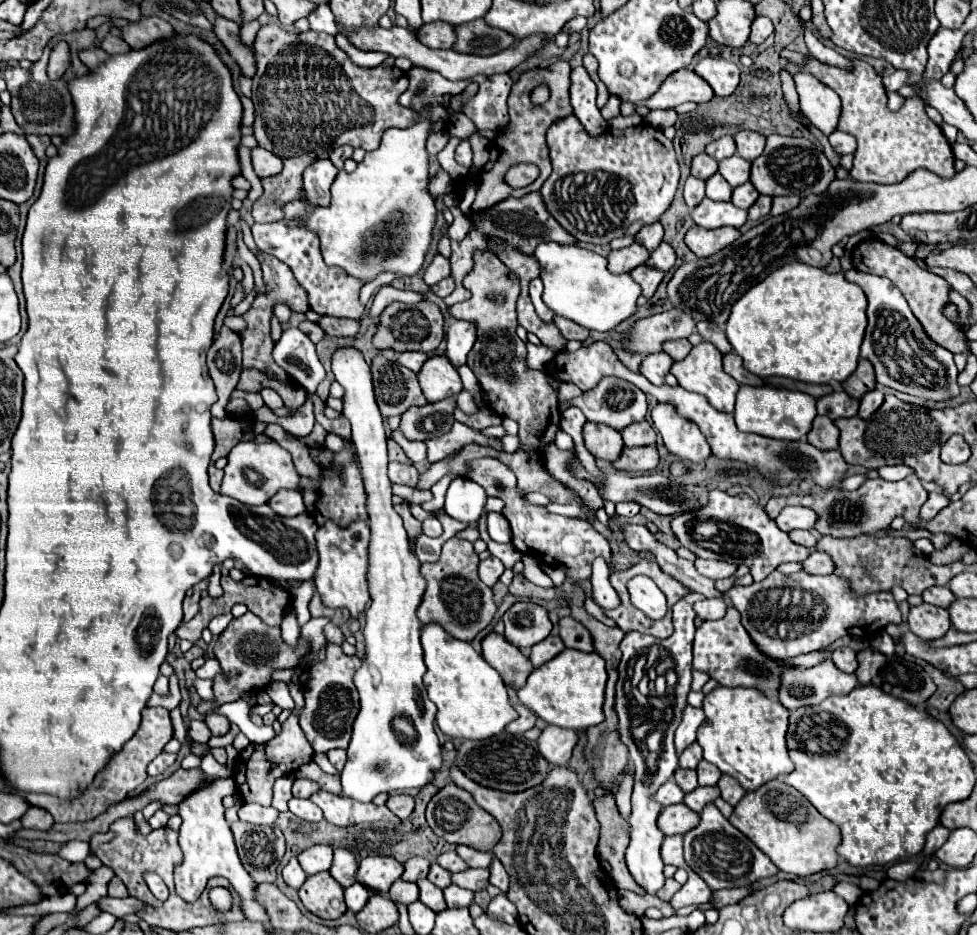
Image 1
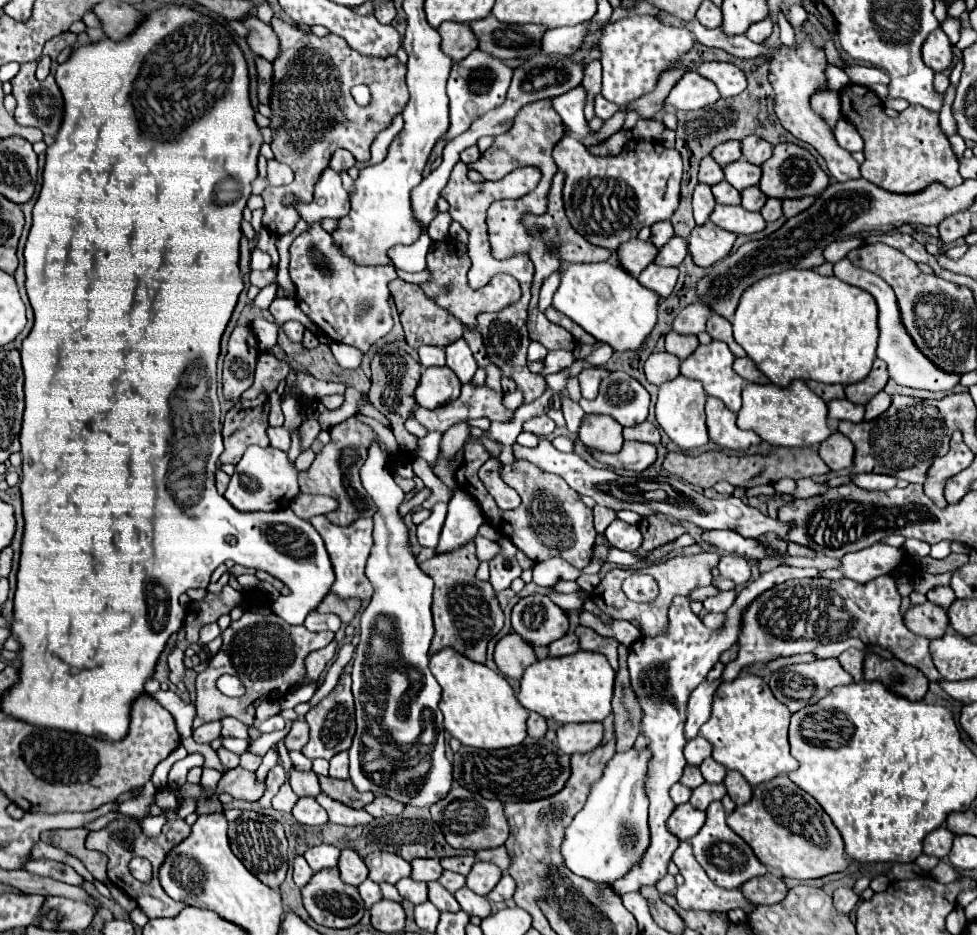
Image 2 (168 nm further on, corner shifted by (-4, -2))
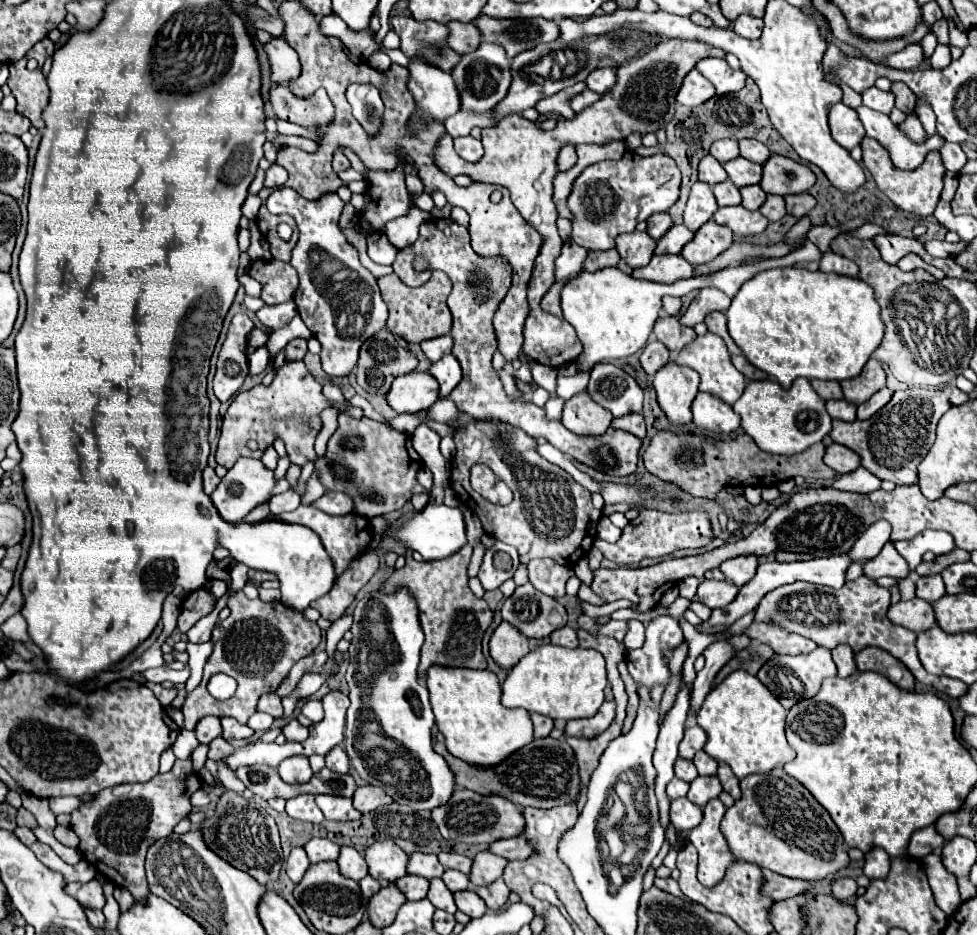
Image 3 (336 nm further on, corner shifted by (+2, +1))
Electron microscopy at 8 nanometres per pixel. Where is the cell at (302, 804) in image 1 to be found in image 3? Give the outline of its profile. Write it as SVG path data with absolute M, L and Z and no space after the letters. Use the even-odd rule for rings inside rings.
M298 795L294 799L288 799L286 801L286 813L292 819L300 819L300 821L310 821L310 823L322 823L324 821L322 811L314 803L314 795Z

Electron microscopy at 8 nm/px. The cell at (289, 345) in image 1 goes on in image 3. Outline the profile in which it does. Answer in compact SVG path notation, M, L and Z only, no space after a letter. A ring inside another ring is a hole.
M286 301L280 305L264 305L262 309L256 311L256 317L260 319L260 323L272 331L288 325L294 315L296 315L296 303L294 301Z

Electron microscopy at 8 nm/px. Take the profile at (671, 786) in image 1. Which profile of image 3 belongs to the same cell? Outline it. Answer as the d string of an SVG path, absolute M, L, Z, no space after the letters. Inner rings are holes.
M674 777L674 779L668 783L666 793L668 793L668 797L670 797L670 799L678 799L678 797L686 797L688 789L690 789L690 783L680 781L678 777Z

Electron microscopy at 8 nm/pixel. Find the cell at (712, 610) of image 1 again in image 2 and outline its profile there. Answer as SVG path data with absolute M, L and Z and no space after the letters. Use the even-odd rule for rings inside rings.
M730 590L730 592L720 592L718 596L712 596L712 598L706 598L704 600L704 610L706 612L726 612L736 600L736 592Z

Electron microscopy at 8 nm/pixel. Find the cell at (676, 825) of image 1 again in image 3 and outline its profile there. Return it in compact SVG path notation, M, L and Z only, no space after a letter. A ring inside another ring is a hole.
M686 797L674 799L670 805L670 821L680 835L686 835L690 829L698 827L702 817L704 817L702 807L690 803Z

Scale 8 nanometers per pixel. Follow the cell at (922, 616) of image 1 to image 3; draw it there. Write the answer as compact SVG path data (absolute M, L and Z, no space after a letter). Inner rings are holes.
M910 599L910 601L900 601L888 609L888 619L894 625L902 625L910 631L924 631L936 623L932 605L924 599Z

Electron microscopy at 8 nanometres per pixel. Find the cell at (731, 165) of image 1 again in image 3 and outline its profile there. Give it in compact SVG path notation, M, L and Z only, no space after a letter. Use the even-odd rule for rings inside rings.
M744 157L732 159L724 165L726 173L730 175L730 181L740 189L740 187L748 187L748 185L756 185L762 179L762 165L756 165Z

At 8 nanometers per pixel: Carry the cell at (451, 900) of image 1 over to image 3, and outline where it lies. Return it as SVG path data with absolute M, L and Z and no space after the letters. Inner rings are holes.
M460 891L460 893L454 893L454 901L456 901L456 907L458 911L466 913L468 917L482 917L486 913L486 907L484 907L484 901L472 891Z

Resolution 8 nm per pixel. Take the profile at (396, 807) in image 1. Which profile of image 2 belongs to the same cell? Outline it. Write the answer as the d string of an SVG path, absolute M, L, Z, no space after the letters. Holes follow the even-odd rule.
M380 796L380 798L376 798L370 806L366 806L366 812L368 814L372 814L374 818L380 818L380 816L398 816L398 814L402 814L402 810L404 810L404 806L406 804L402 804L402 802L396 802L394 798L388 798L388 796Z

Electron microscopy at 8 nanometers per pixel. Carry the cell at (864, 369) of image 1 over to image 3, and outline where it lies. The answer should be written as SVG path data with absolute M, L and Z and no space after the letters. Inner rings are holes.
M870 359L864 367L864 371L856 377L856 379L848 379L842 385L844 391L844 399L860 405L864 401L868 401L868 397L872 397L876 391L880 391L886 385L886 373L882 369L882 363L876 359Z

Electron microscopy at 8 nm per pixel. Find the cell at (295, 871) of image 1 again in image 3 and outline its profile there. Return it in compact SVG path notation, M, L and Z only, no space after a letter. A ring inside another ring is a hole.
M294 847L286 861L286 873L292 879L292 883L300 883L300 879L304 877L308 867L310 867L310 859L308 859L304 847Z

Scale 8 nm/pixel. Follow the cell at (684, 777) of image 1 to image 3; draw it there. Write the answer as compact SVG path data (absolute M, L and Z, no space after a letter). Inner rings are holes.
M676 759L676 777L682 779L682 781L694 781L698 777L698 771L694 767L692 761L686 761L686 759Z

